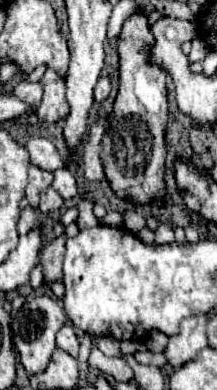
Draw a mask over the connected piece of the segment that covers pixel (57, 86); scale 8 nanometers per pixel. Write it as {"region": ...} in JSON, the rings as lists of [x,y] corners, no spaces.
{"region":[[[52,68],[46,70],[46,74],[40,80],[44,84],[44,96],[36,110],[36,116],[44,122],[58,122],[60,118],[66,118],[70,112],[70,104],[66,100],[66,80],[64,76],[58,76]]]}

